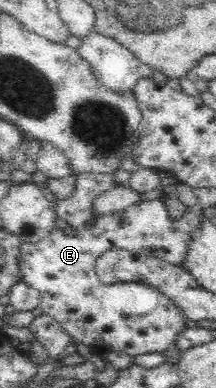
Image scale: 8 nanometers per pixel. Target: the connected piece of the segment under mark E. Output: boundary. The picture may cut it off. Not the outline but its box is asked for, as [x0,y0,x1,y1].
[18,173,200,365]

